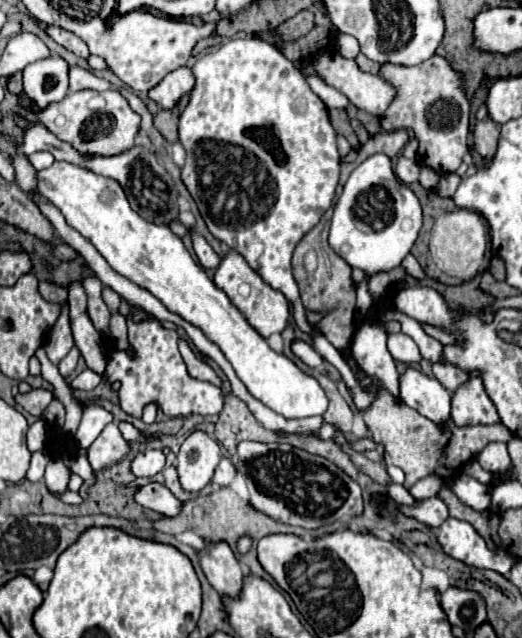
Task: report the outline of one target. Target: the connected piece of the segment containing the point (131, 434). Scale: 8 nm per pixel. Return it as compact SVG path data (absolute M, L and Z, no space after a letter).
M116 422L116 426L120 428L120 432L122 432L122 436L128 440L128 442L140 442L140 444L144 444L144 442L150 442L150 440L154 440L156 436L144 436L138 428L134 428L130 422Z

